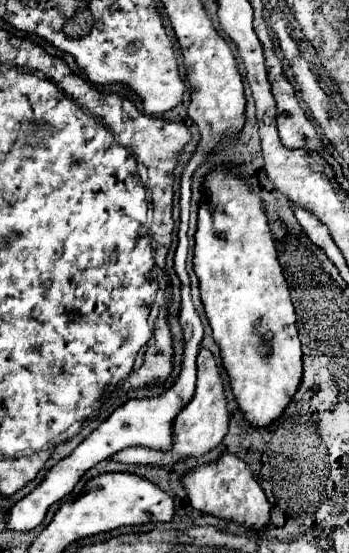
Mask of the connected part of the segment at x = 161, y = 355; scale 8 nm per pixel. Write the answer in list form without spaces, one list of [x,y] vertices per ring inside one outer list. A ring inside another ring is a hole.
[[[165,309],[155,319],[153,327],[155,327],[153,329],[153,341],[147,347],[143,365],[129,375],[129,379],[127,379],[129,385],[123,386],[124,392],[134,390],[135,387],[143,387],[149,381],[163,381],[171,373],[173,347],[171,347],[171,333],[169,333],[169,327],[165,321]]]

